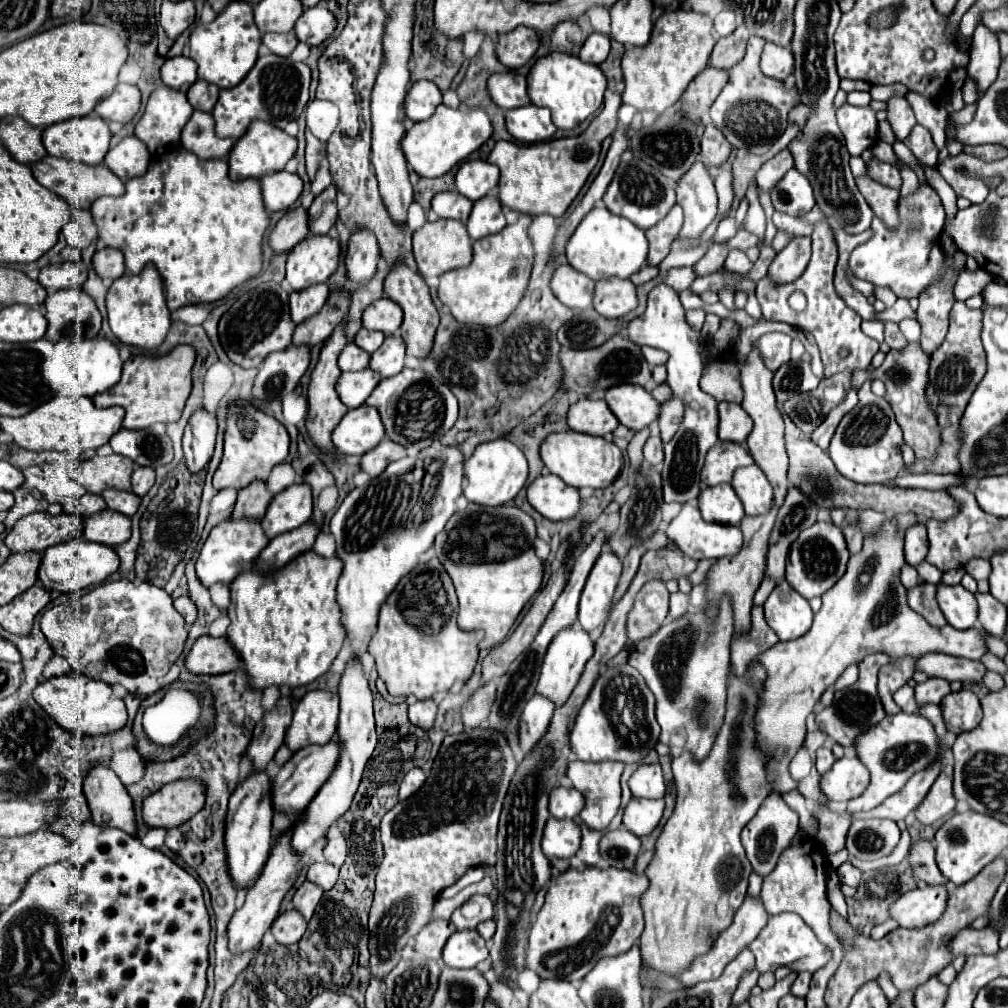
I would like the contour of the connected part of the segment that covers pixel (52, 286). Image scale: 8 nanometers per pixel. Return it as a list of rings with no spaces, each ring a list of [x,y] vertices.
[[[73,262],[49,264],[39,272],[39,284],[45,290],[63,290],[63,288],[81,288],[87,280],[87,270]]]

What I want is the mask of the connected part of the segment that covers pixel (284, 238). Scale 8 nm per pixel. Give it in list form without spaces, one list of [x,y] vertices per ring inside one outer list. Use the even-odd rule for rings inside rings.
[[[293,208],[289,210],[273,228],[269,234],[269,246],[273,254],[281,254],[285,250],[291,250],[295,244],[305,240],[309,234],[307,226],[307,210],[305,208]]]

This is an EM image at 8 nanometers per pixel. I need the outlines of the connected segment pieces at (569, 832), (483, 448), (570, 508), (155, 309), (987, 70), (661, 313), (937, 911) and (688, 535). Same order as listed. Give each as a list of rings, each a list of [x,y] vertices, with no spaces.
[[[549,818],[543,830],[543,854],[547,858],[571,858],[579,850],[581,828],[575,820]]]
[[[501,438],[501,440],[493,440],[493,442],[485,442],[479,444],[473,452],[473,456],[465,458],[465,490],[463,496],[473,502],[473,504],[481,504],[481,506],[501,506],[511,502],[519,490],[525,486],[527,482],[527,458],[521,452],[519,446],[515,446],[511,440]]]
[[[555,474],[539,476],[527,488],[529,504],[549,520],[567,520],[581,510],[579,490],[565,486]]]
[[[147,264],[141,274],[123,274],[117,278],[107,294],[107,312],[111,332],[119,342],[137,346],[141,350],[155,350],[165,340],[171,328],[171,312],[165,302],[165,286],[153,264]]]
[[[983,22],[977,24],[972,39],[967,74],[977,80],[979,96],[981,96],[985,88],[989,88],[989,84],[997,78],[1001,50],[999,50],[997,34],[991,32]]]
[[[657,284],[649,296],[647,296],[647,310],[633,318],[627,324],[627,336],[637,346],[653,346],[659,350],[665,350],[669,354],[667,360],[667,384],[671,390],[683,400],[685,404],[685,418],[671,438],[671,442],[665,444],[665,462],[663,462],[663,498],[665,502],[681,502],[693,500],[701,492],[701,468],[705,462],[705,454],[709,448],[717,444],[717,400],[713,396],[705,394],[699,388],[699,380],[703,374],[701,364],[701,348],[703,338],[699,332],[691,330],[685,322],[685,310],[679,302],[679,294],[665,286]]]
[[[923,884],[909,890],[891,904],[891,918],[899,922],[901,928],[921,928],[937,922],[947,908],[949,892],[945,884]]]
[[[685,504],[681,512],[671,520],[667,528],[669,540],[673,540],[687,556],[693,560],[705,560],[705,558],[721,558],[721,556],[735,556],[743,546],[743,532],[739,526],[727,526],[727,524],[715,524],[705,522],[701,518],[701,512],[697,506]]]

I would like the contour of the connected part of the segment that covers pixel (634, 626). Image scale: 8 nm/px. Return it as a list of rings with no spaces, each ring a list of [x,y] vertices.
[[[661,580],[647,582],[629,612],[627,620],[627,634],[629,640],[643,640],[655,634],[669,610],[669,592]]]

